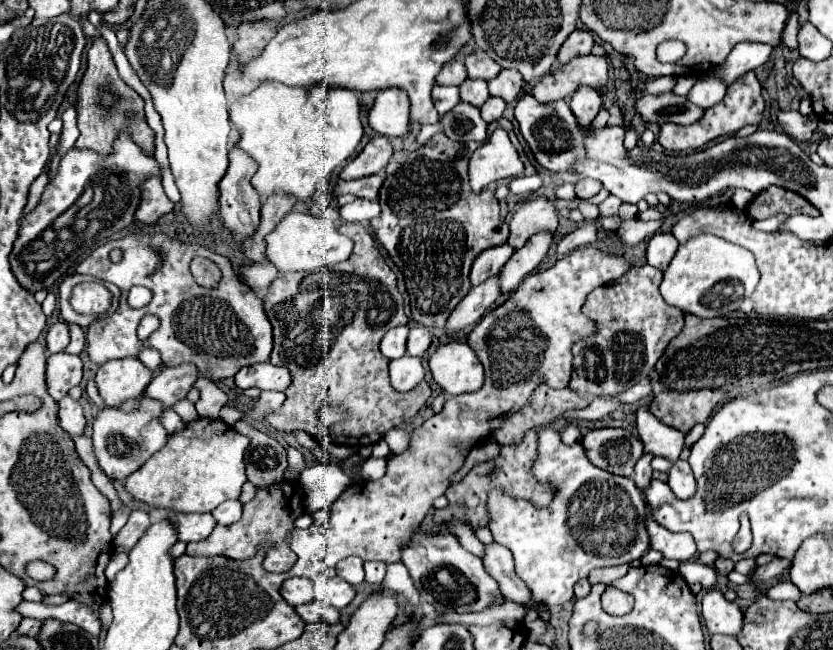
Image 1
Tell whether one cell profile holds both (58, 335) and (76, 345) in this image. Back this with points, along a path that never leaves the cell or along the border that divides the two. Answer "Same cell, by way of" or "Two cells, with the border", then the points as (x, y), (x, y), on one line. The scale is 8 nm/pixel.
Two cells, with the border (64, 351), (64, 349), (66, 349), (66, 347), (70, 344), (71, 339), (70, 332), (66, 323)

